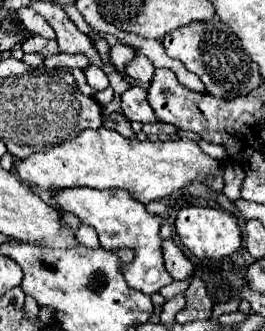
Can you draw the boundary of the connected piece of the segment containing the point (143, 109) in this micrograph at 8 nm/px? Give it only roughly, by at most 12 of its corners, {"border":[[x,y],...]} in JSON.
{"border":[[132,85],[122,95],[122,113],[130,121],[154,123],[146,89]]}

